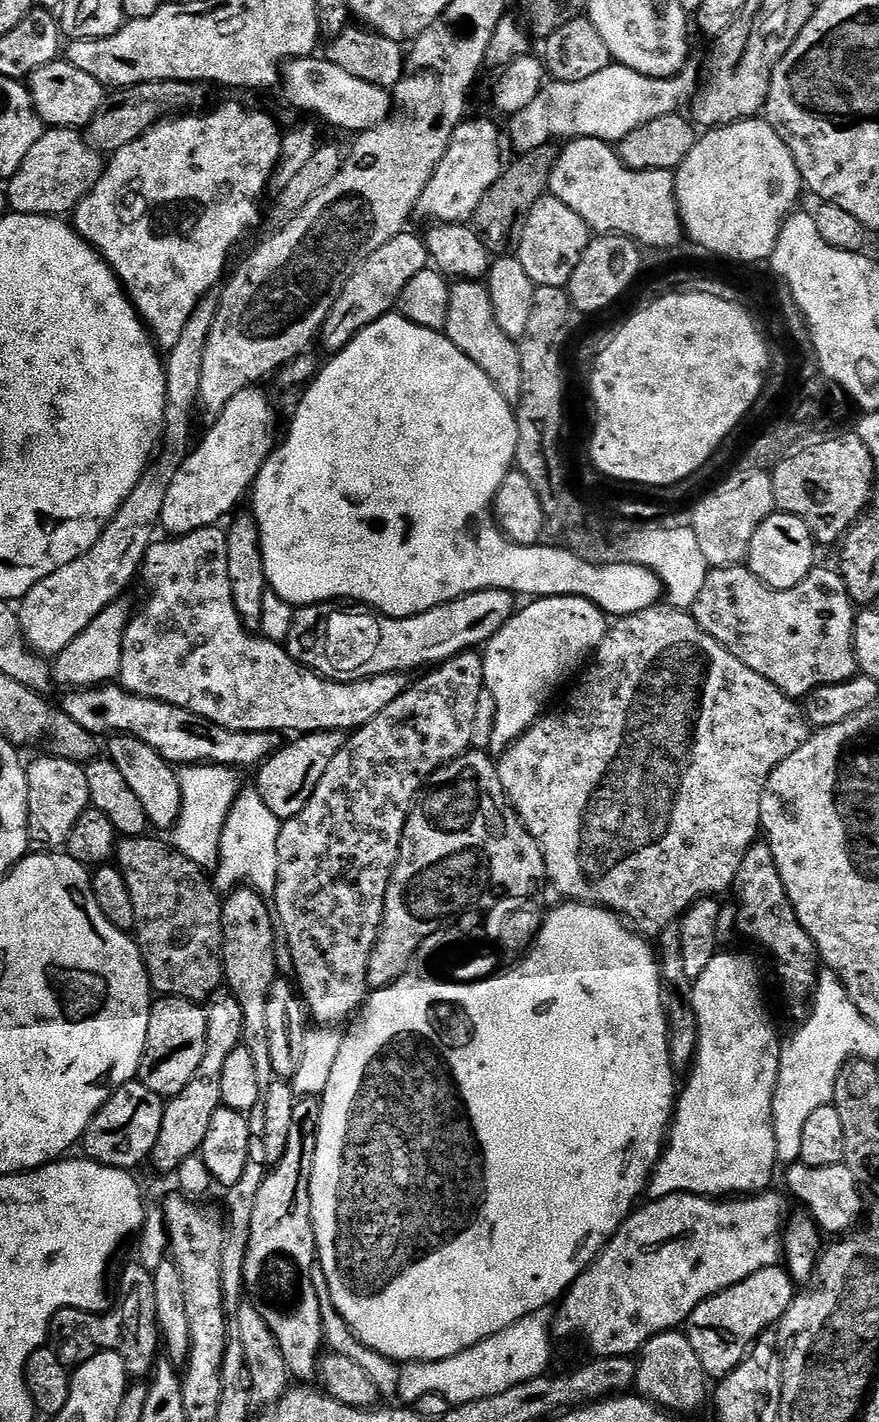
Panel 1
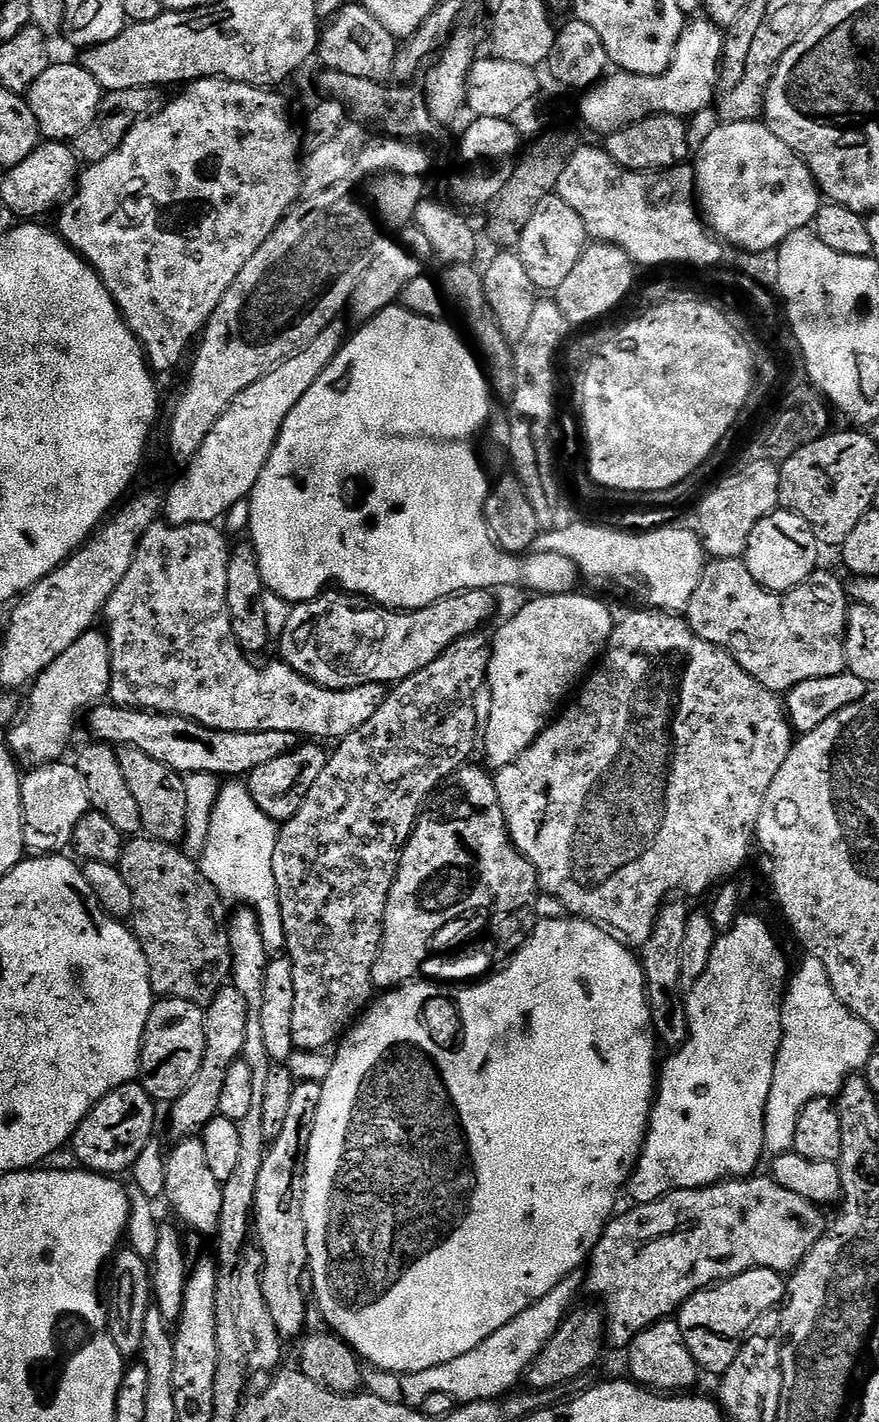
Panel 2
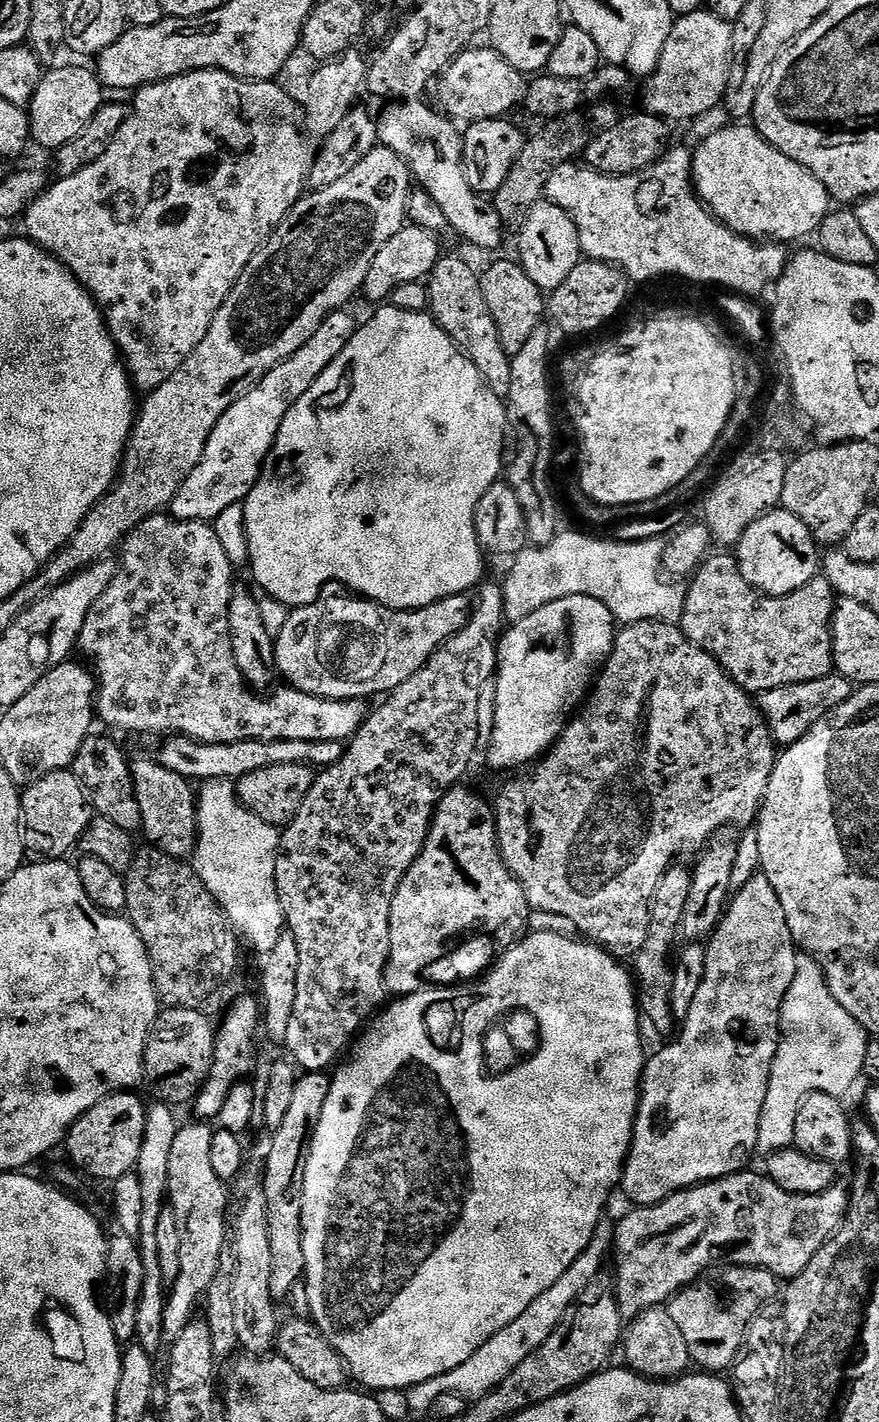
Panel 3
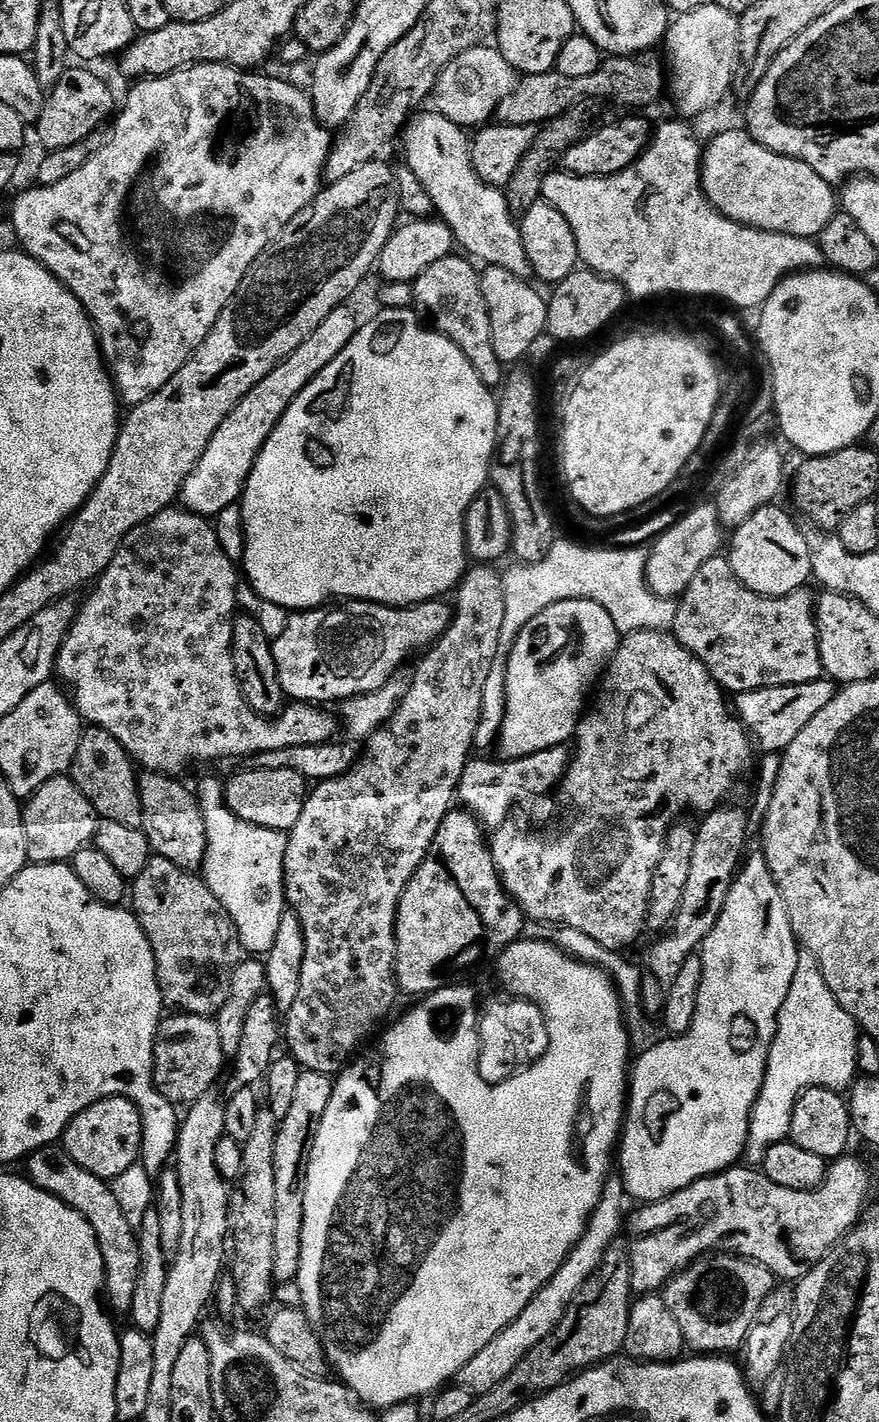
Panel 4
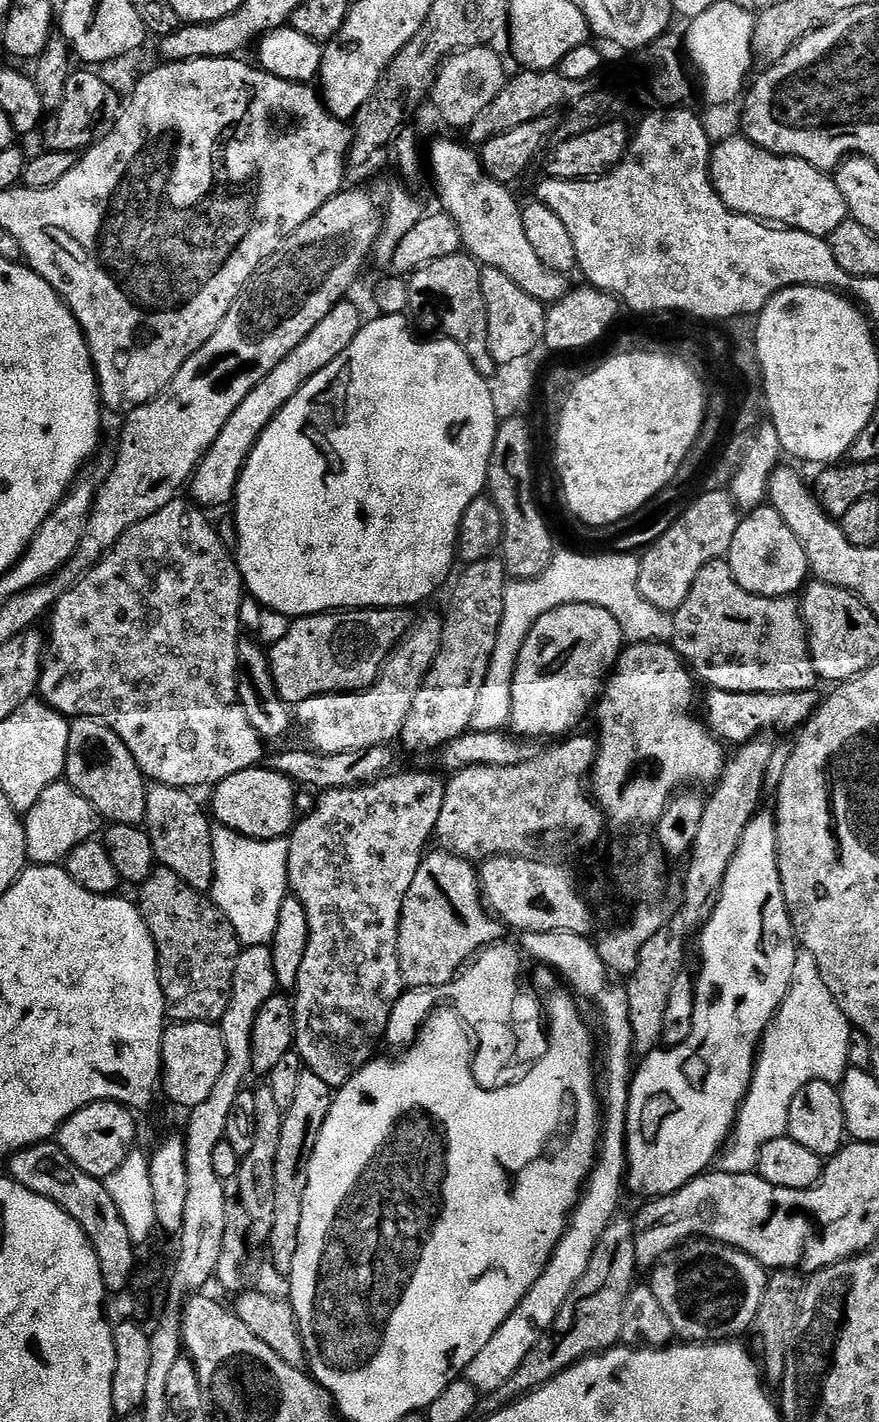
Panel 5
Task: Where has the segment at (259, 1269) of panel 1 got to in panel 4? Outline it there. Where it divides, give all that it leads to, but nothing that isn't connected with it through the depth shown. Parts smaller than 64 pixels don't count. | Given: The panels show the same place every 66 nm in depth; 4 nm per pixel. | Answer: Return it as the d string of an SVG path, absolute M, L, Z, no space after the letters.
M301 1071L290 1114L279 1121L274 1146L274 1274L276 1280L295 1280L302 1254L302 1226L304 1225L304 1183L308 1173L308 1159L314 1146L322 1114L330 1106L333 1077L317 1072Z

